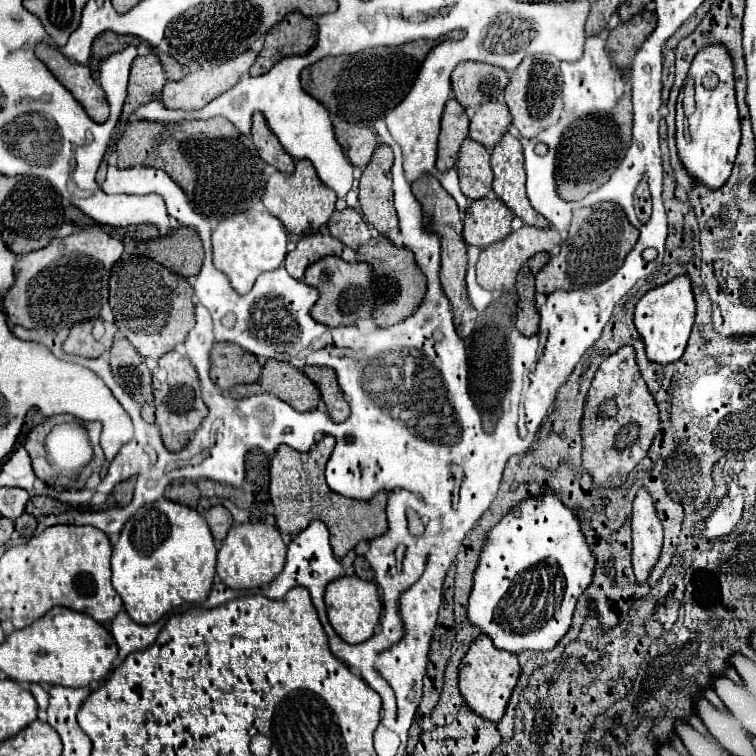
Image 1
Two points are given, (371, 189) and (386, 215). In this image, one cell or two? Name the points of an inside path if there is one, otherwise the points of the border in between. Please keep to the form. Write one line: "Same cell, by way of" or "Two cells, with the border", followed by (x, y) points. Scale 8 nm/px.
Same cell, by way of (373, 203)

